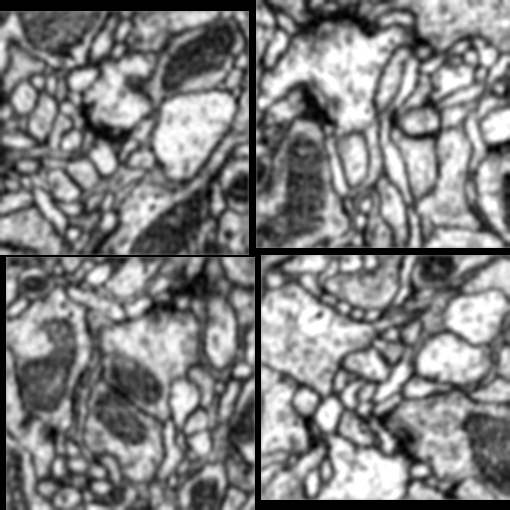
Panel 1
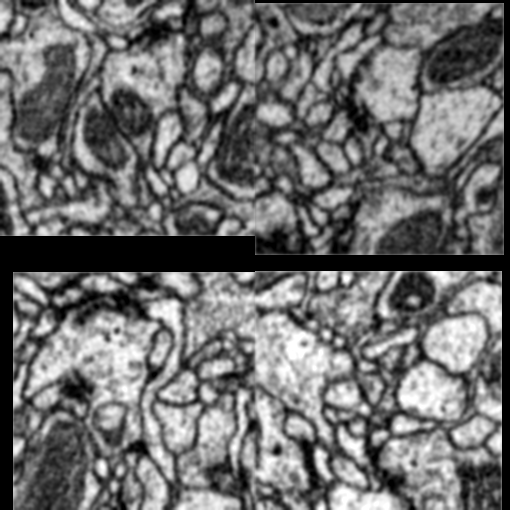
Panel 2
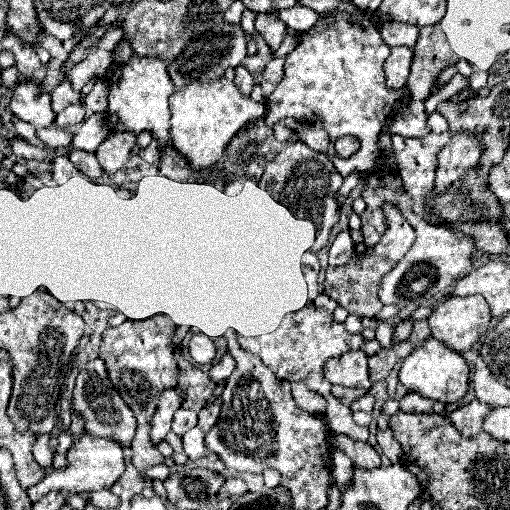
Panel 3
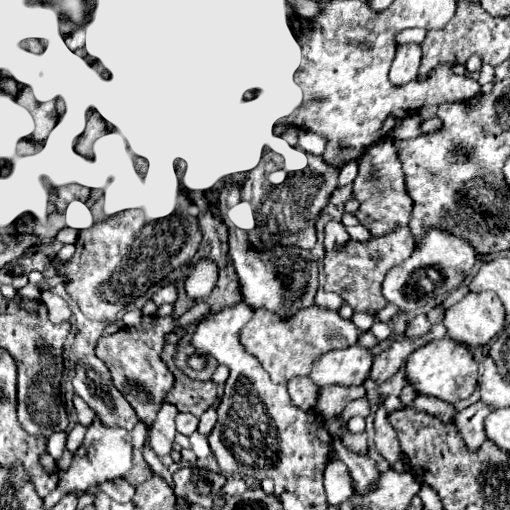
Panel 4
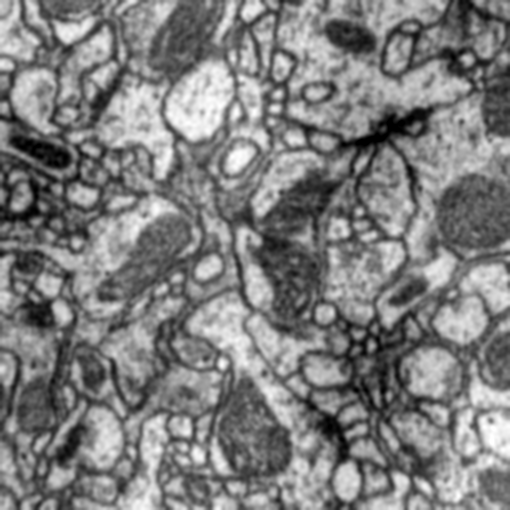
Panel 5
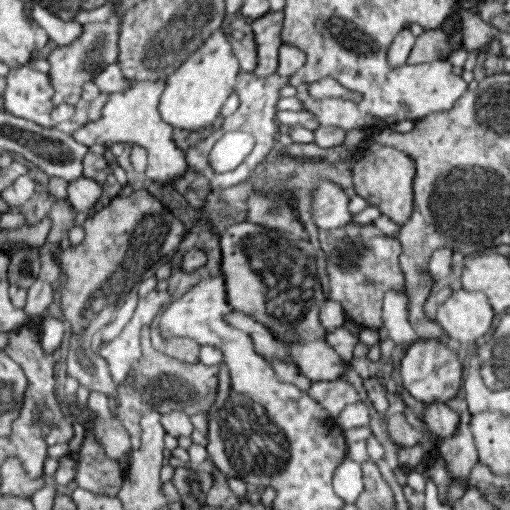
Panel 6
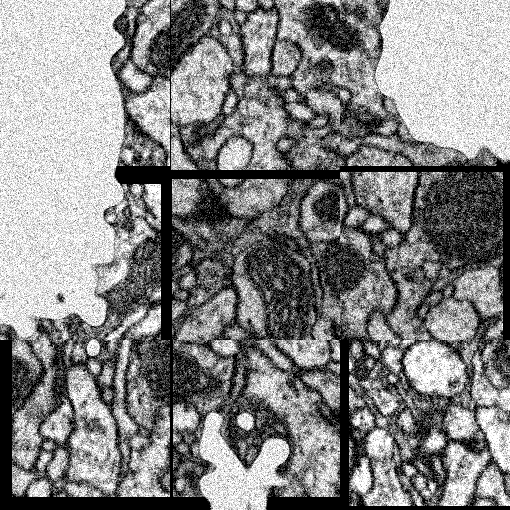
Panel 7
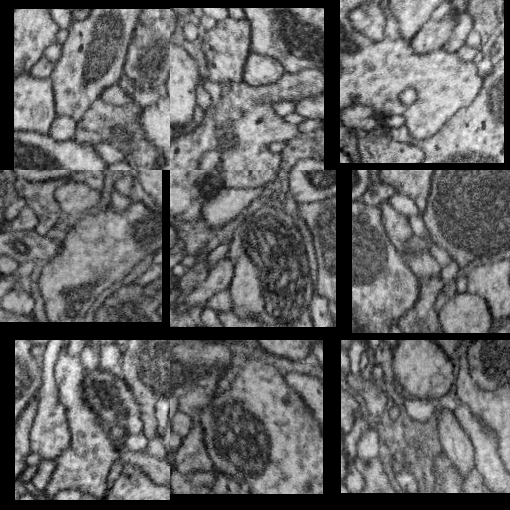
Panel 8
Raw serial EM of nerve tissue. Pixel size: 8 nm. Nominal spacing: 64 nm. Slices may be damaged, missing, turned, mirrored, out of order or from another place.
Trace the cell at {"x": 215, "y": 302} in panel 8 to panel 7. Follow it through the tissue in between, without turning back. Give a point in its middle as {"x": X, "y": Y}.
{"x": 236, "y": 333}

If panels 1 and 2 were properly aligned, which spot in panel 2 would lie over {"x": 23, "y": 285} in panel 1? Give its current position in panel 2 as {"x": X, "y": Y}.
{"x": 18, "y": 5}

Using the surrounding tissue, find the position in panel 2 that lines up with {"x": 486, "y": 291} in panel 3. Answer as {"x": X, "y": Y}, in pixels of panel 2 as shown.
{"x": 481, "y": 308}

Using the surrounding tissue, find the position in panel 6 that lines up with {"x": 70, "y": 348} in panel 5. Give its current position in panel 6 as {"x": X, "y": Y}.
{"x": 68, "y": 356}

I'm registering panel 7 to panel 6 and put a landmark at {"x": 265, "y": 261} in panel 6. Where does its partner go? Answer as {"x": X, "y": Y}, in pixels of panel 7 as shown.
{"x": 273, "y": 277}

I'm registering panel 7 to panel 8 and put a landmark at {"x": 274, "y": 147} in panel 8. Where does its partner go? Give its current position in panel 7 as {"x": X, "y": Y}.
{"x": 292, "y": 145}

